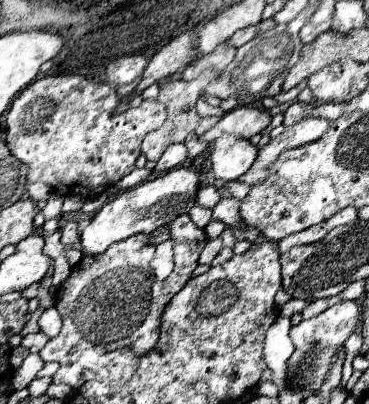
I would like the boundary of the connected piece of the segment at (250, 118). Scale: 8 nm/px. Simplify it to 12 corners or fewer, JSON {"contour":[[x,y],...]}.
{"contour":[[255,106],[227,112],[201,140],[221,134],[249,140],[271,124],[271,114]]}

